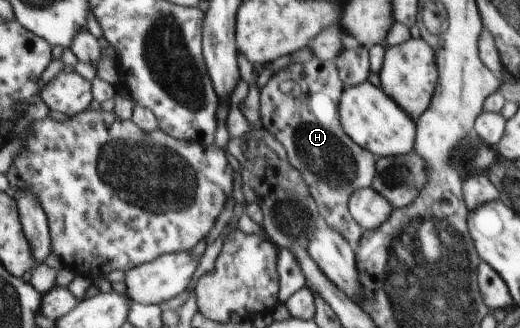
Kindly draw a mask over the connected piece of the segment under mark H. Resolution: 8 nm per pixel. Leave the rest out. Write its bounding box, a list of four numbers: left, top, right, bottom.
[258,58,377,249]

